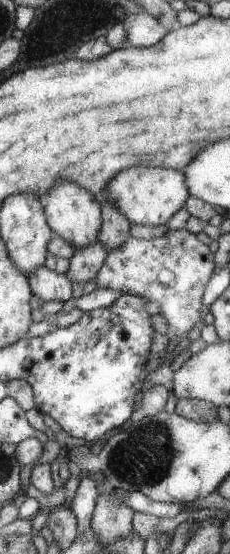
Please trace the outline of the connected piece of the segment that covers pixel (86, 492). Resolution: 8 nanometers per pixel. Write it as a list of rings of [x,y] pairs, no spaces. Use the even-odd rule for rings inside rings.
[[[83,476],[70,502],[71,510],[78,520],[77,534],[86,534],[91,528],[91,519],[98,499],[98,486],[92,478]]]

